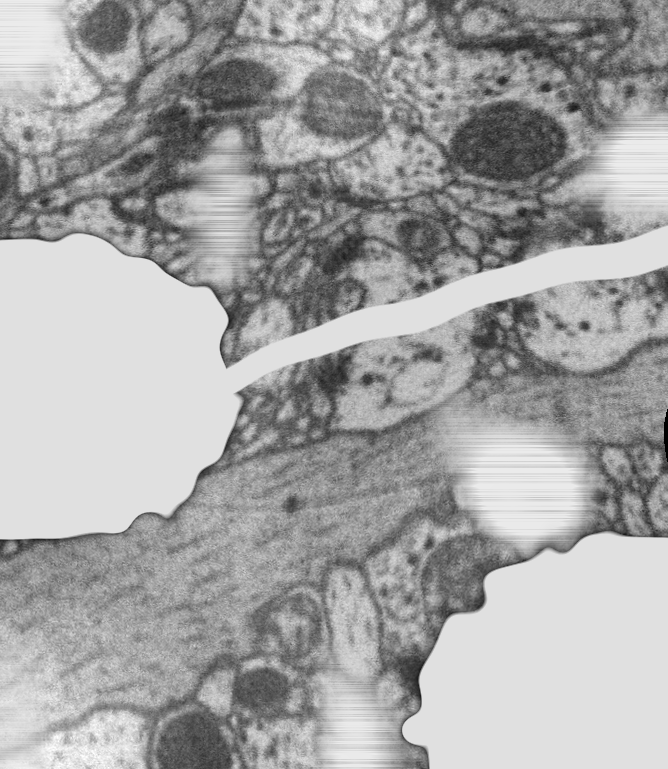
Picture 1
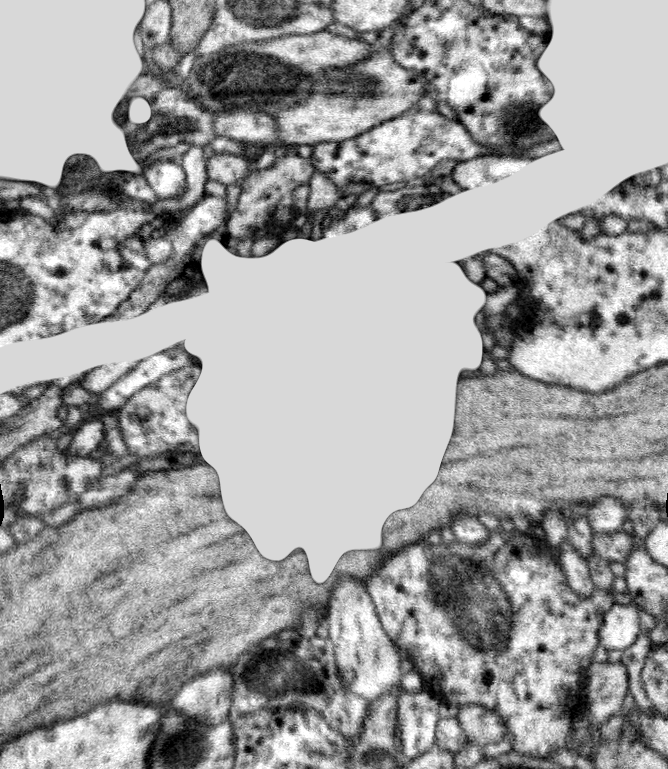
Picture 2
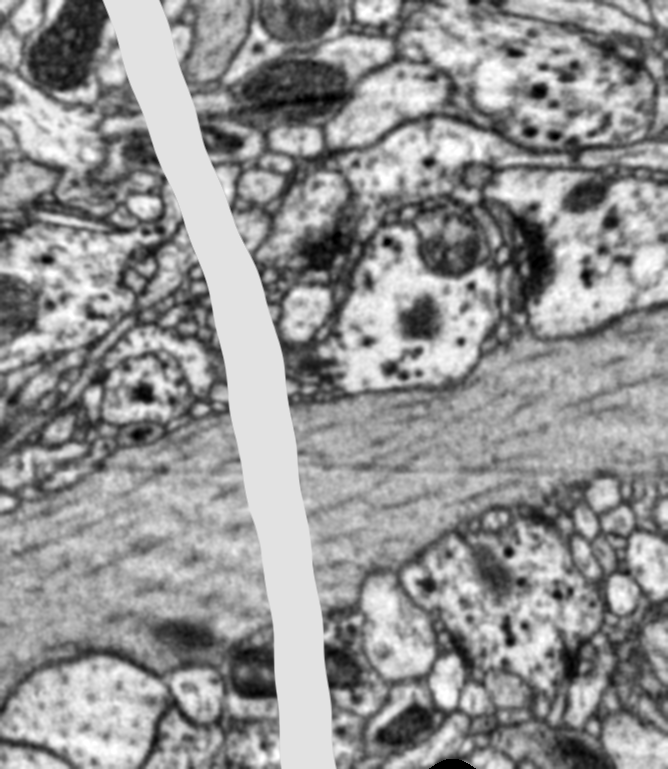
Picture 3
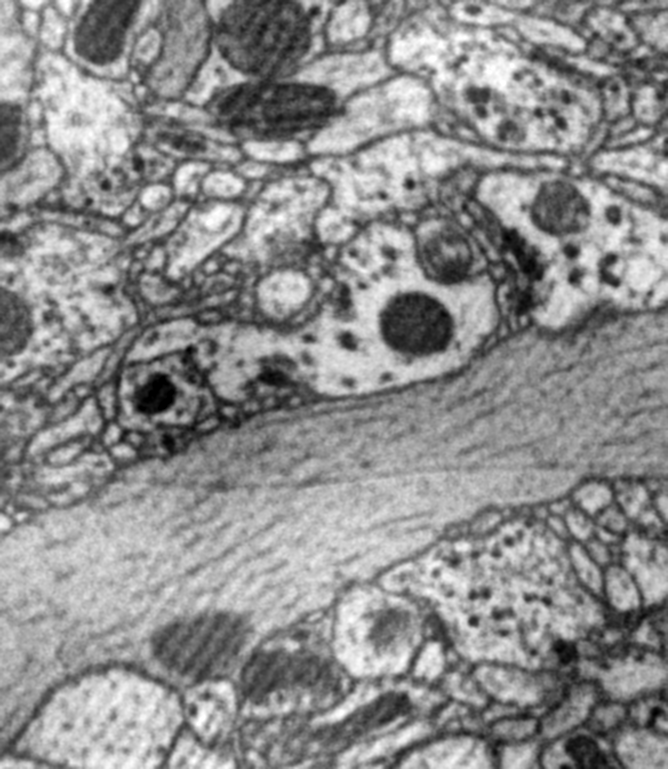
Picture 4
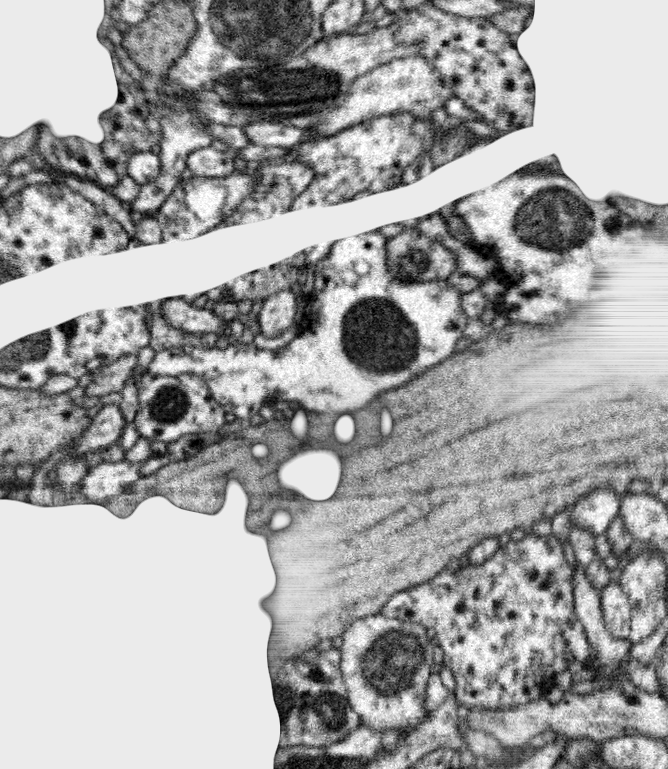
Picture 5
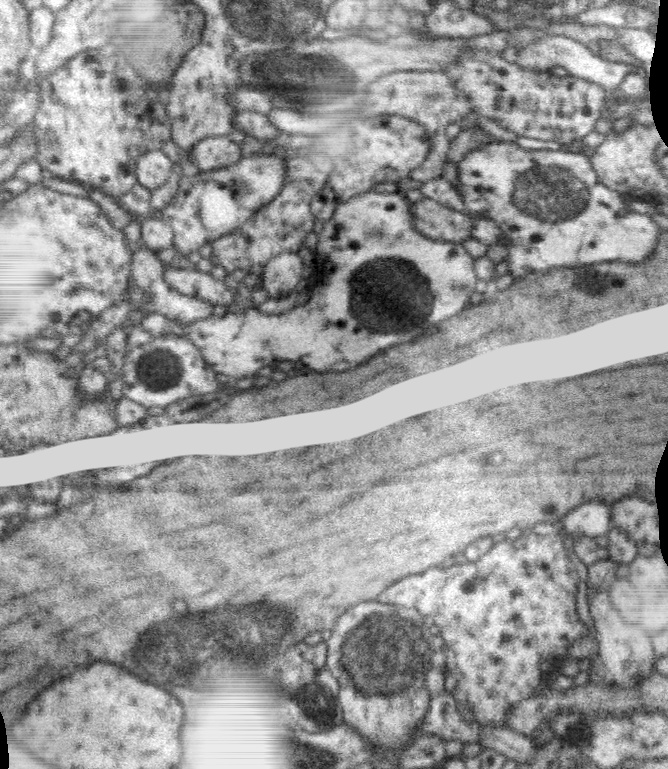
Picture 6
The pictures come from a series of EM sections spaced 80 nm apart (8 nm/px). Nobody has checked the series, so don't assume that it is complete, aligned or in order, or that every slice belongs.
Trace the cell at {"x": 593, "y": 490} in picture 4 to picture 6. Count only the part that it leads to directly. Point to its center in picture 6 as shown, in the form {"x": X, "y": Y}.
{"x": 592, "y": 519}

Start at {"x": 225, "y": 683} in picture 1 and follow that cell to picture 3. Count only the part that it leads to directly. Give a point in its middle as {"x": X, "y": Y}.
{"x": 199, "y": 693}

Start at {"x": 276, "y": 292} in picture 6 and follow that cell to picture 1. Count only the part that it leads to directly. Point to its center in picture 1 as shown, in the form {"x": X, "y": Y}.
{"x": 264, "y": 339}

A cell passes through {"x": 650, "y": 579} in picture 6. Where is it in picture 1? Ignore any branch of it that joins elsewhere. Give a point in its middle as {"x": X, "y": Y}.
{"x": 633, "y": 510}

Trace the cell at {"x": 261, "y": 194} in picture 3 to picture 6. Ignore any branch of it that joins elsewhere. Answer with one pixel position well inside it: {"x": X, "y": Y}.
{"x": 218, "y": 153}

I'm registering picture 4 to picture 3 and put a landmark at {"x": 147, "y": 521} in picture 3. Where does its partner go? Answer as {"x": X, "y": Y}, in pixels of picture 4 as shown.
{"x": 171, "y": 540}

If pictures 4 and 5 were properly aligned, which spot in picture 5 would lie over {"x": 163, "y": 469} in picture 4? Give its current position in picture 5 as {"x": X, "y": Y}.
{"x": 175, "y": 480}

